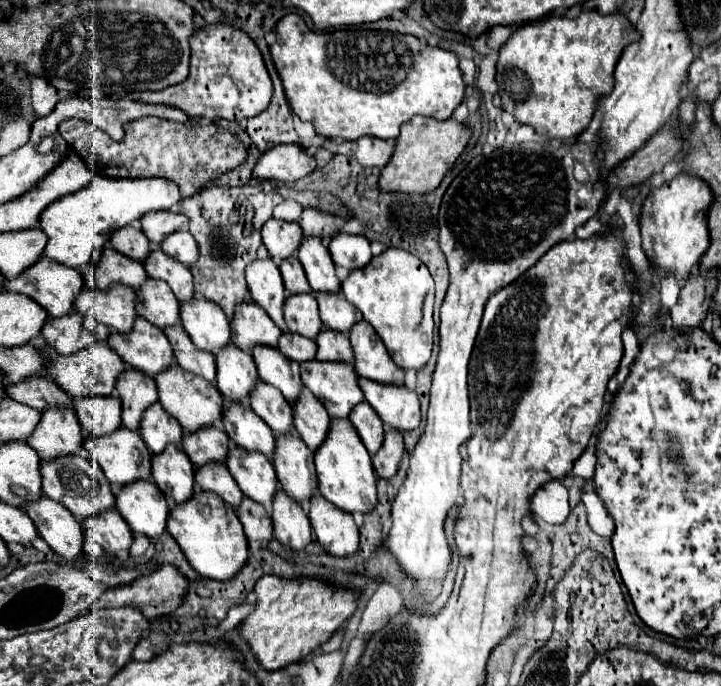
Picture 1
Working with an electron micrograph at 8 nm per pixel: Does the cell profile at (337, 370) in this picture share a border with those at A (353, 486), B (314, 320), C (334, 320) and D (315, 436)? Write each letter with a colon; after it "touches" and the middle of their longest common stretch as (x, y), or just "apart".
A: touches (340, 419)
B: apart
C: apart
D: touches (319, 401)

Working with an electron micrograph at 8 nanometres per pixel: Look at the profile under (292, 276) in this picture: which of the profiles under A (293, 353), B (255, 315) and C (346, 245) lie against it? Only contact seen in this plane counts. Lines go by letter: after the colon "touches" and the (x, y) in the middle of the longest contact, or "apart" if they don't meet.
A: apart
B: apart
C: apart

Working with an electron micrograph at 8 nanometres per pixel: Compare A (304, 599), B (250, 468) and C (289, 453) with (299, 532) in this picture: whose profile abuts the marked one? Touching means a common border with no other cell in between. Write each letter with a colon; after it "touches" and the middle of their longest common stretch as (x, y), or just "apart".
A: apart
B: touches (274, 499)
C: touches (292, 499)

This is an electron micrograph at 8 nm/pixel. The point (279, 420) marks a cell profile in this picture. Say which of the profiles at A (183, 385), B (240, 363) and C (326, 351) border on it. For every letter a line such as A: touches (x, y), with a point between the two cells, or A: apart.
A: apart
B: touches (251, 392)
C: apart

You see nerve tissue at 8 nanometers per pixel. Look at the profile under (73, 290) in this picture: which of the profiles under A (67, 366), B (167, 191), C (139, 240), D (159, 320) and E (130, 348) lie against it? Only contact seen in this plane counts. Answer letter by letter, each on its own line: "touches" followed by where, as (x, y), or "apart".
A: apart
B: touches (60, 263)
C: apart
D: apart
E: apart

